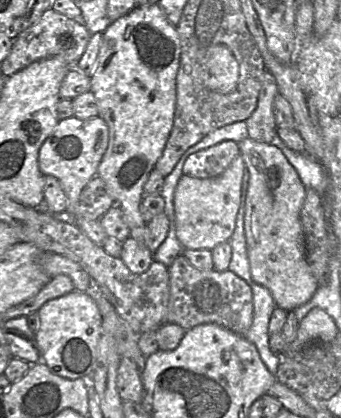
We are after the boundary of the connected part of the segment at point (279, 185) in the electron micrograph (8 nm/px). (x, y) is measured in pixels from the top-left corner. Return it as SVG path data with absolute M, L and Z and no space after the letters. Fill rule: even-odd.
M249 138L237 145L249 172L244 230L251 277L269 290L276 307L292 312L309 302L319 287L307 262L301 224L306 188L277 147Z

